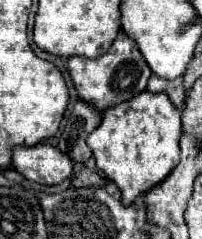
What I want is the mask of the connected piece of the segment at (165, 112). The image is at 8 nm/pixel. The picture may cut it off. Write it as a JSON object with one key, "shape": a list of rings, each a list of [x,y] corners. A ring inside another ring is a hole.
{"shape":[[[143,92],[131,98],[131,102],[107,110],[101,124],[89,134],[87,144],[105,178],[119,186],[123,204],[127,206],[133,204],[137,196],[151,190],[151,186],[163,182],[163,178],[179,164],[179,138],[181,112],[171,104],[167,94]]]}

